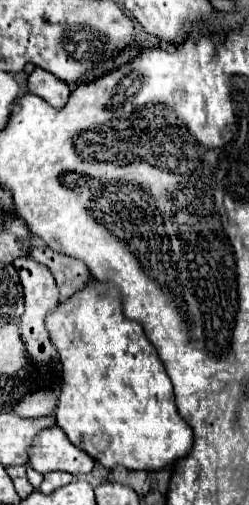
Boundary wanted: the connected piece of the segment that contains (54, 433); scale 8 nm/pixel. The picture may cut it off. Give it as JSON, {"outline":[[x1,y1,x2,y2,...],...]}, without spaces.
{"outline":[[48,427,36,435,32,449,28,449,28,465,42,475,50,471,86,475,92,471,94,459,72,445,60,427]]}

